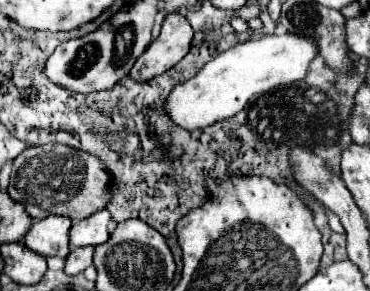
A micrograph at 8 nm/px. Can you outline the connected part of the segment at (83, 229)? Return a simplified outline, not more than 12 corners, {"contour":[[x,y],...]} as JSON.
{"contour":[[110,212],[80,220],[70,228],[70,250],[80,242],[106,242]]}

